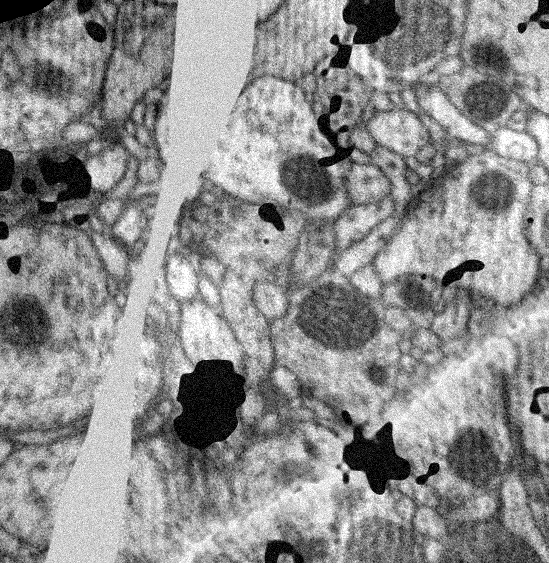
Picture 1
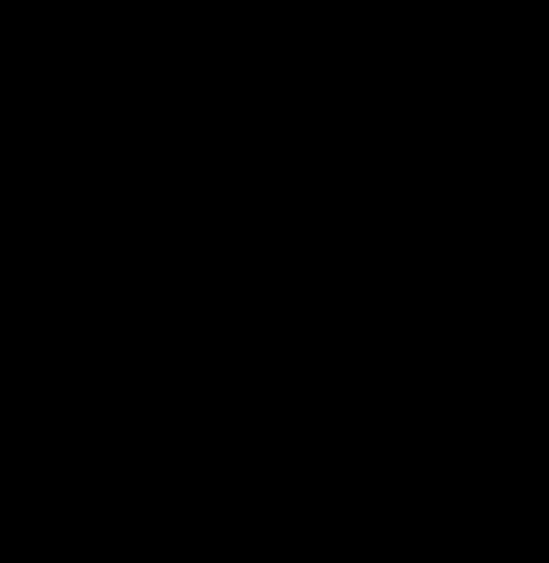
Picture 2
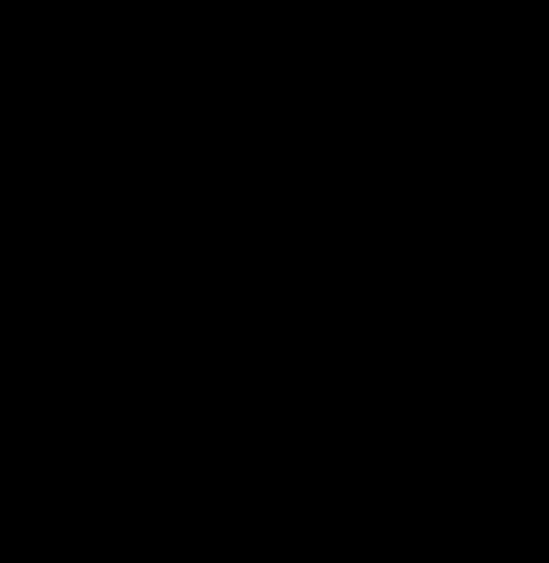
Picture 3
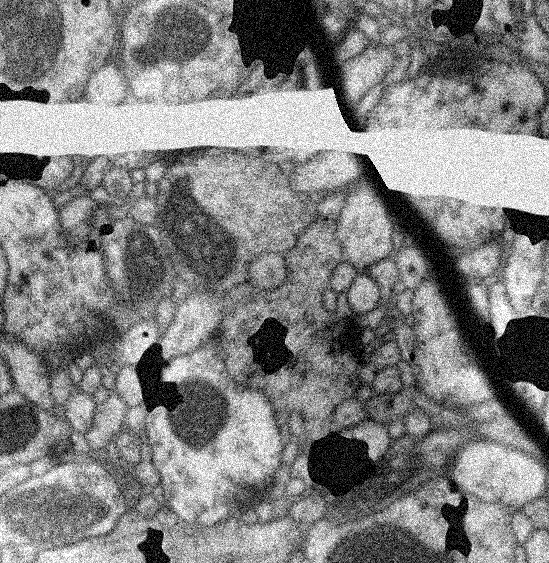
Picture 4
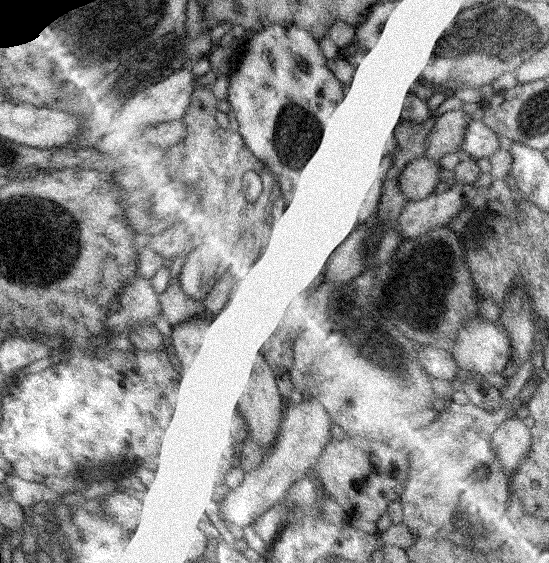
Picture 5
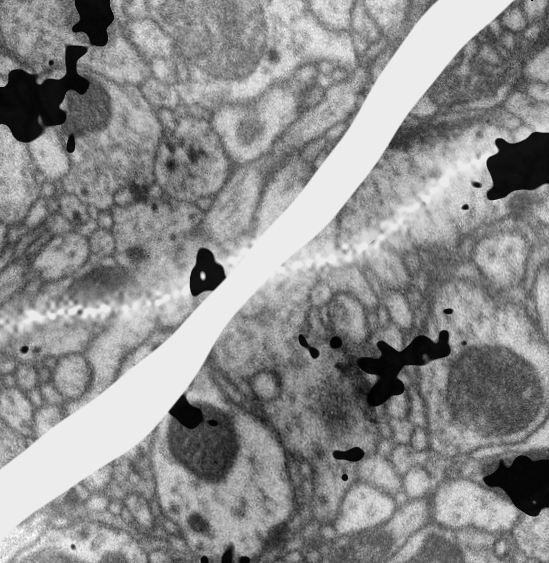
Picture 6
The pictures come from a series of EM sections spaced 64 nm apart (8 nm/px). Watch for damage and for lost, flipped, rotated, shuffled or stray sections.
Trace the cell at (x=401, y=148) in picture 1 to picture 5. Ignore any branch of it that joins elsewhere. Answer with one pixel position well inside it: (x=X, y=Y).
(x=481, y=144)

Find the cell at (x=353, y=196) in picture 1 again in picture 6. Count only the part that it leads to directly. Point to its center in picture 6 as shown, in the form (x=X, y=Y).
(x=70, y=377)

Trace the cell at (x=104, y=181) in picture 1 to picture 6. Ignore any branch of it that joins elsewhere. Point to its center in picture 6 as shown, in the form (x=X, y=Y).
(x=364, y=509)

